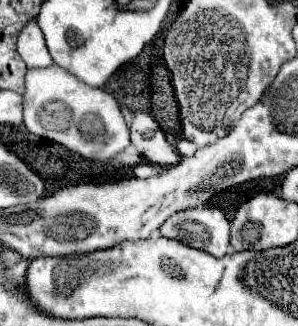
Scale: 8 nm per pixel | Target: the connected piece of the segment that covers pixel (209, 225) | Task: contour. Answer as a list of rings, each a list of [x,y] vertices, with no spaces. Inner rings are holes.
[[[199,205],[177,211],[159,229],[167,239],[181,241],[193,249],[223,257],[229,251],[229,221],[219,207]]]

